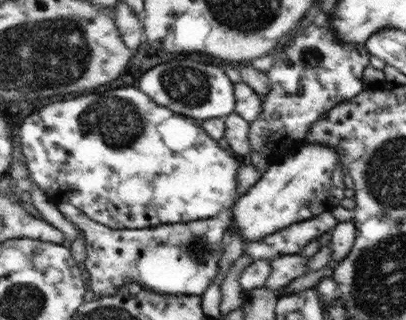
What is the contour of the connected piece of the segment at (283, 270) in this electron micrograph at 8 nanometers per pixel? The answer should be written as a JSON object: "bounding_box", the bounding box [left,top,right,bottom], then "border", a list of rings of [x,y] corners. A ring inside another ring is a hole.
{"bounding_box":[263,254,309,292],"border":[[[299,254],[282,256],[273,260],[270,274],[263,288],[275,292],[289,287],[294,279],[306,274],[307,263],[309,263],[309,258],[305,259]]]}

